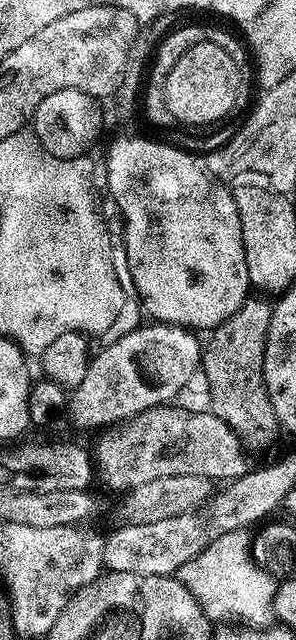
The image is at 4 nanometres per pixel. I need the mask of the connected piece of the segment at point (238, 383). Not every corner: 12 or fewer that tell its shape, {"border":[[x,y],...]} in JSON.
{"border":[[249,297],[201,351],[211,414],[244,448],[280,430],[263,376],[270,302]]}

